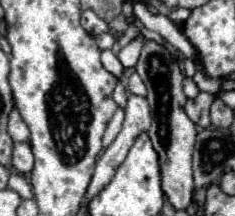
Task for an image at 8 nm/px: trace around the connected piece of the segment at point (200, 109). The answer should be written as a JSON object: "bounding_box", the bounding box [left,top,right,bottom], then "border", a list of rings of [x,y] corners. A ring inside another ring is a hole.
{"bounding_box":[185,92,217,128],"border":[[[199,92],[197,98],[187,100],[187,104],[185,104],[185,114],[187,114],[195,124],[207,128],[207,126],[209,126],[209,106],[213,104],[215,98],[217,98],[217,94]]]}

